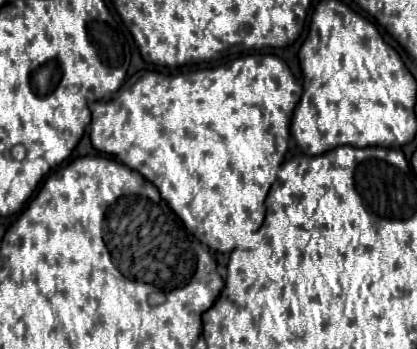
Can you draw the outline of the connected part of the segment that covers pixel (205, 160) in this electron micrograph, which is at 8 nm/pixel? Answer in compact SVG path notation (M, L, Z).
M246 54L238 56L234 60L228 60L224 66L214 66L214 68L202 68L202 70L188 70L188 72L176 72L176 74L164 74L164 72L154 72L154 70L144 70L138 72L136 76L128 78L122 88L114 94L112 100L108 102L94 102L92 104L92 122L90 122L90 140L92 146L104 154L112 154L114 158L120 158L126 166L132 166L132 170L140 170L144 178L148 178L158 190L160 196L168 202L168 206L180 216L184 226L196 234L196 238L206 244L211 250L216 252L230 252L236 246L242 246L246 236L256 232L262 222L264 222L264 198L276 180L276 170L280 168L280 162L284 162L284 154L288 150L288 136L290 136L290 116L292 110L296 108L296 102L300 100L302 86L294 80L290 68L286 62L282 62L274 54Z

